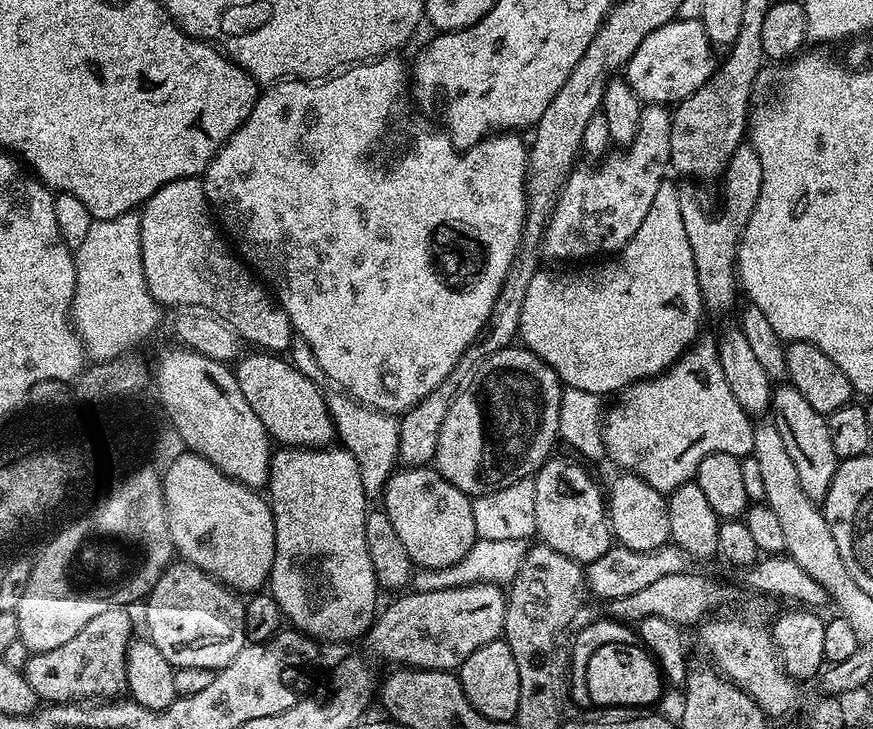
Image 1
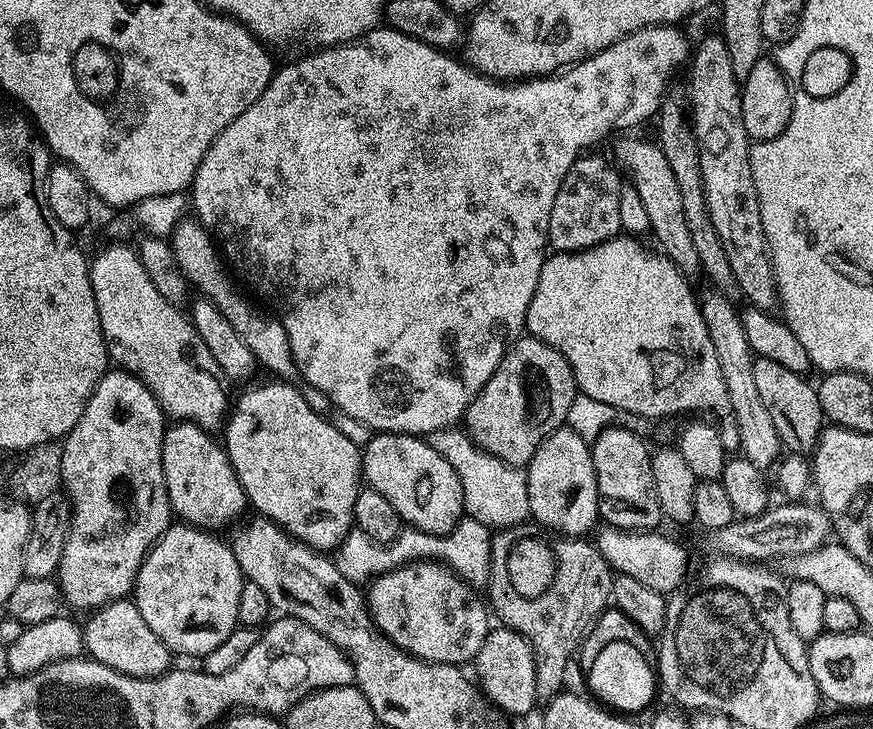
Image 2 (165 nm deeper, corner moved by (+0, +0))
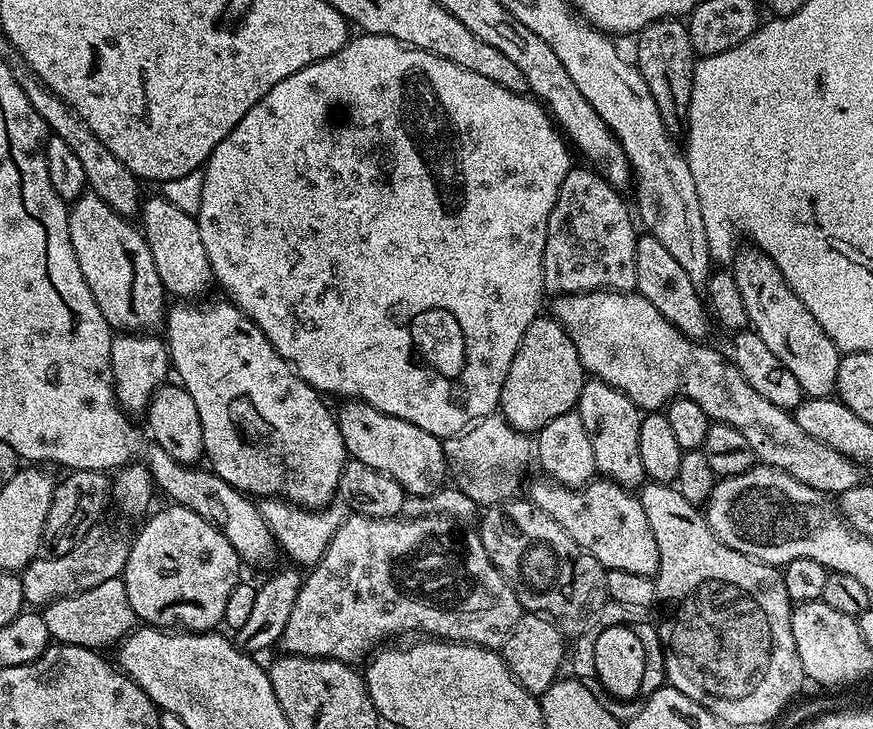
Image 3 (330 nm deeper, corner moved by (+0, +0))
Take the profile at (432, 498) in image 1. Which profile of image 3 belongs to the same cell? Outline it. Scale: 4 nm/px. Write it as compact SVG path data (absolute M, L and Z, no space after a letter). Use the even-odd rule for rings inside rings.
M361 400L341 404L344 405L340 412L338 408L335 417L344 449L351 459L366 462L366 466L374 466L374 470L382 470L382 474L394 478L409 496L430 495L441 489L445 483L444 475L450 472L450 461L444 456L441 437L426 434L426 430L402 418L382 414L382 410L374 410L374 406L363 404Z

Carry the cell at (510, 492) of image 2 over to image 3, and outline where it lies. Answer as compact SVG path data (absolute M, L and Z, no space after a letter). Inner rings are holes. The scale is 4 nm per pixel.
M495 412L476 421L459 435L447 437L443 445L444 456L454 465L454 472L458 474L457 487L468 498L472 498L477 507L485 508L492 504L500 504L504 500L511 500L519 493L517 490L522 480L522 472L528 460L531 461L534 442L527 433L512 428L503 416Z

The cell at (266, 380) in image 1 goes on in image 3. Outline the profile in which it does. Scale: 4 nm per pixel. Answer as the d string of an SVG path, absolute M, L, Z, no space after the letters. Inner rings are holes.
M159 194L145 199L140 205L138 217L146 242L150 246L150 258L154 258L154 270L162 282L165 293L180 302L200 298L208 287L213 287L214 277L210 258L206 258L206 249L202 246L202 234L198 234L198 222L195 216L178 210L174 202L166 202Z

